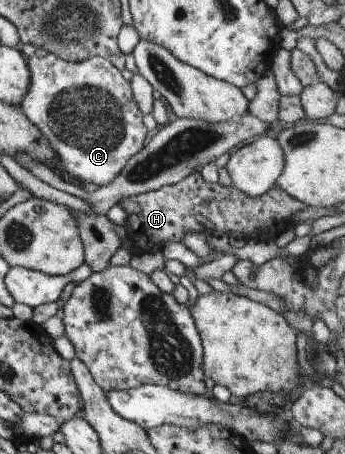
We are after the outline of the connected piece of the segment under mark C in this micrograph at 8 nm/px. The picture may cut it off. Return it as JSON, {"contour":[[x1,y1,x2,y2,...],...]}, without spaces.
{"contour":[[47,53,44,57,36,57,35,55,25,60,28,69,30,70,31,83,29,84,28,93,22,98,19,103,22,113,38,128,38,131,51,143,52,149,56,152,58,165,65,169,66,173,74,179,80,181,88,188,98,188,100,186,107,186,115,177,121,172,124,164,128,161,130,156,141,150,144,145,144,139,148,139,150,132,142,124,142,113,138,109,134,101,129,81,122,78,120,70,114,67,108,59,94,56,81,62,67,62,66,60,56,57,54,54]]}

